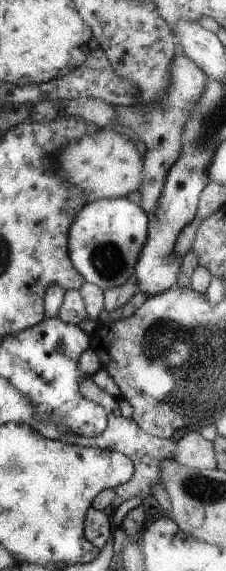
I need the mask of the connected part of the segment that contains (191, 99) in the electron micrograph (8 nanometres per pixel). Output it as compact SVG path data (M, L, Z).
M180 51L177 52L176 58L172 62L171 73L172 83L166 101L162 105L113 106L117 125L132 129L146 146L144 181L139 190L139 195L141 195L139 203L149 217L159 208L167 173L176 163L180 157L180 151L183 149L185 123L191 117L196 103L203 97L209 79L193 61L182 55Z

